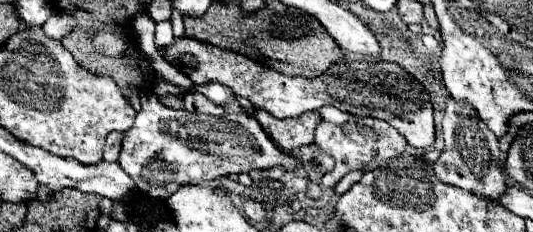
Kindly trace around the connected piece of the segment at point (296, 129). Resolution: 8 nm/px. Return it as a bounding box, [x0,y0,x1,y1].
[246,107,322,151]

